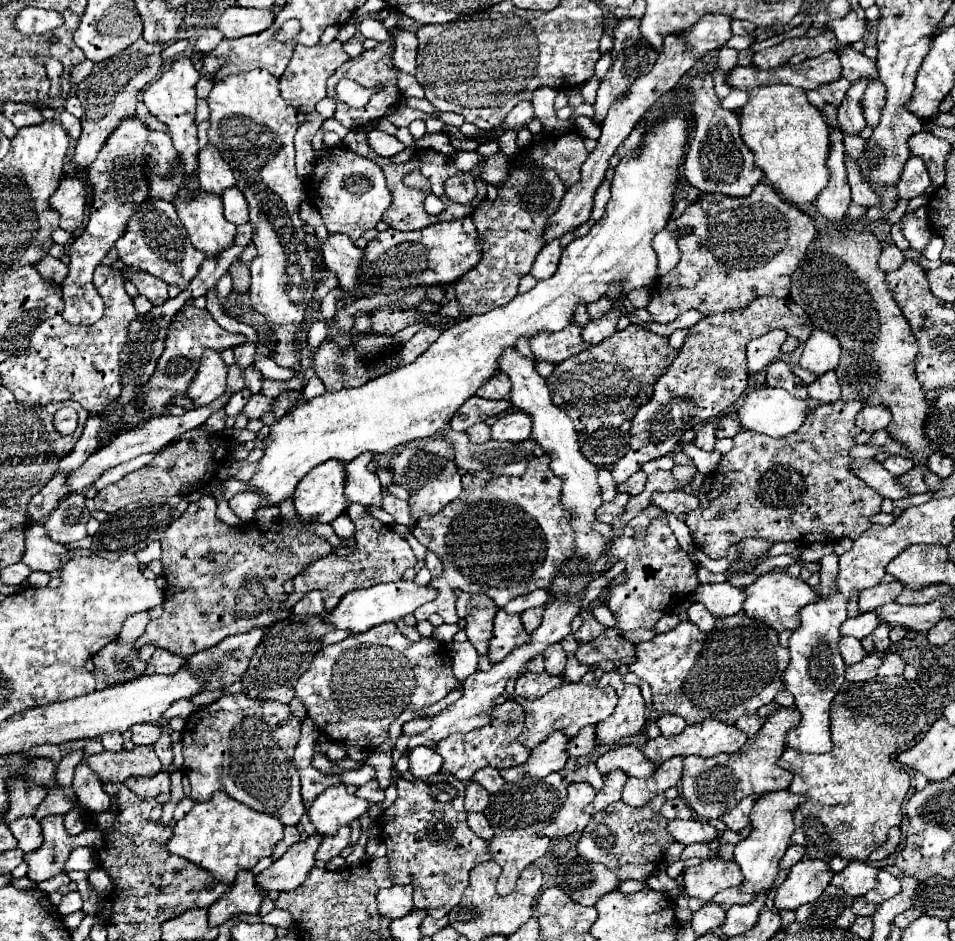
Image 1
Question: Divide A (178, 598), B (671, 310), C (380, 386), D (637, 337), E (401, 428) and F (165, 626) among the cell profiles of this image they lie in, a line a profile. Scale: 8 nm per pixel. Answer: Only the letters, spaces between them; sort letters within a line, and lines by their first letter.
A F
B
C E
D

